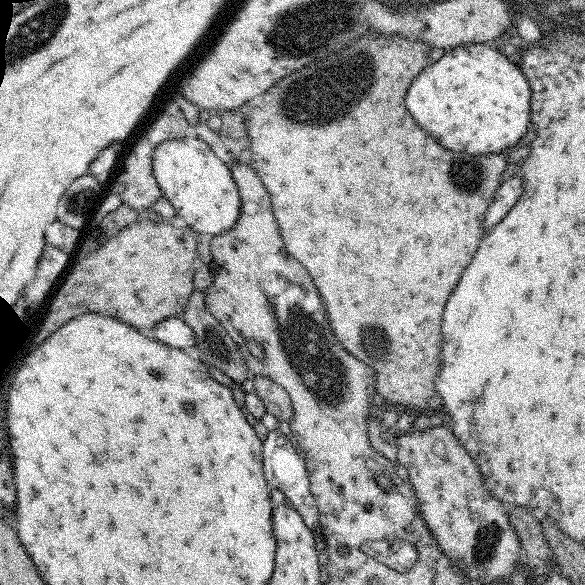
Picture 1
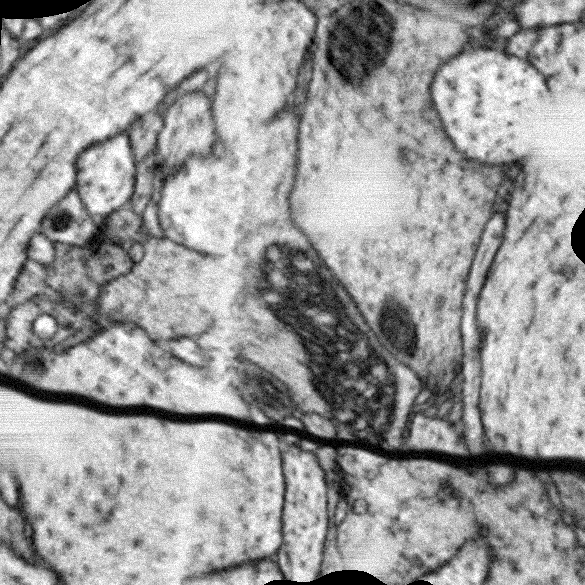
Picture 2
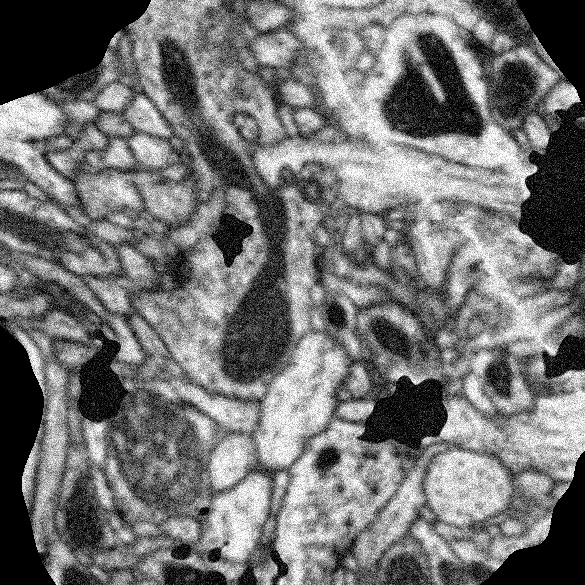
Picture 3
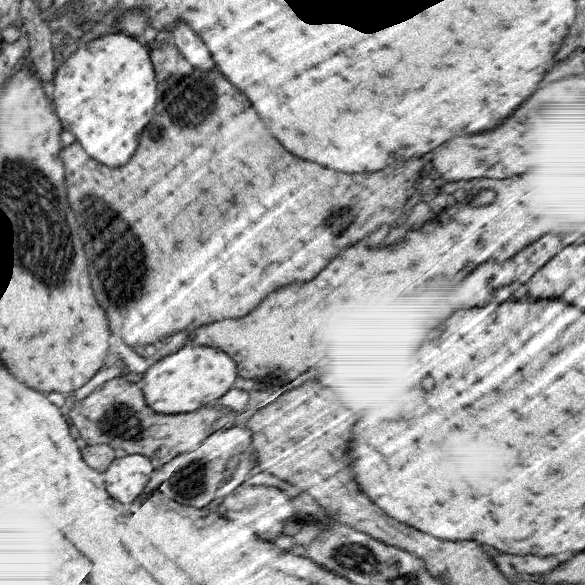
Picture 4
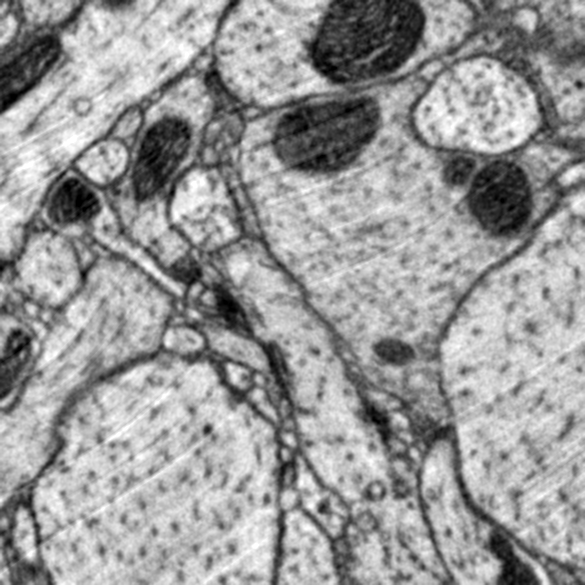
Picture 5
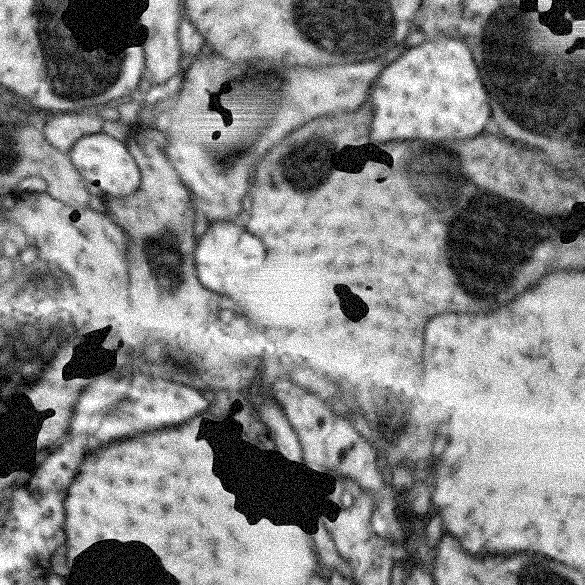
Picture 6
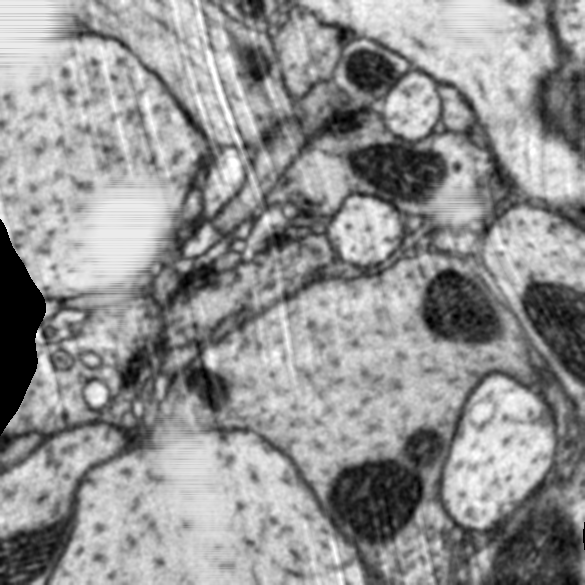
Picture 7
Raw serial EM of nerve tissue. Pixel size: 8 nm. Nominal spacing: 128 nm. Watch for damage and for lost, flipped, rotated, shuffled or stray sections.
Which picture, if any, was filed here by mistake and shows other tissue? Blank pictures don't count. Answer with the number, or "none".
3

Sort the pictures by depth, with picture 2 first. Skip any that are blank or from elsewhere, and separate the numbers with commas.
2, 1, 4, 5, 7, 6

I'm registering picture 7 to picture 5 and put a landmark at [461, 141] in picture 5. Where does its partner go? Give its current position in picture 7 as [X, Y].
[461, 449]

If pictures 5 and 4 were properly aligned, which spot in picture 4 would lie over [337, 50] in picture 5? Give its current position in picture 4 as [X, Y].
[45, 253]

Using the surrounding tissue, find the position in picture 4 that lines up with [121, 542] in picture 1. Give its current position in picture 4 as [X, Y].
[552, 468]

